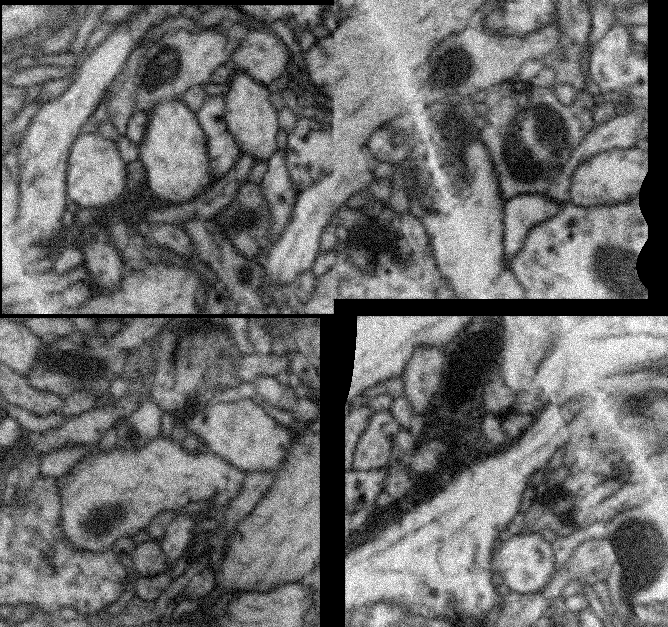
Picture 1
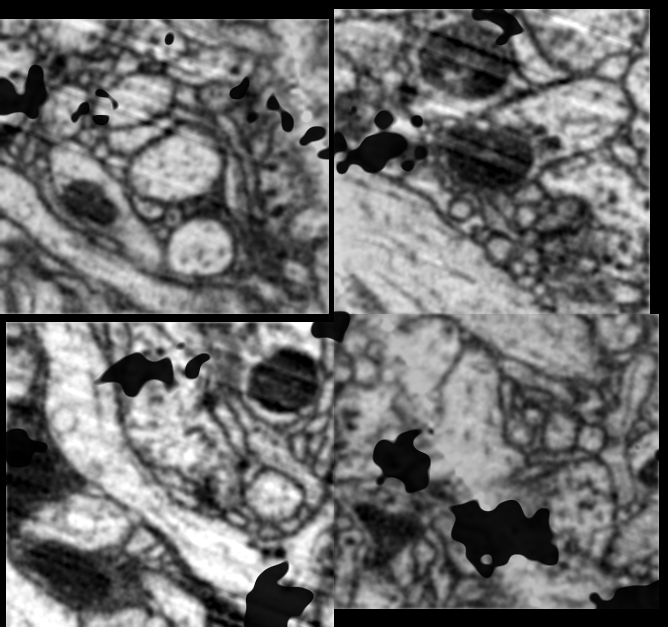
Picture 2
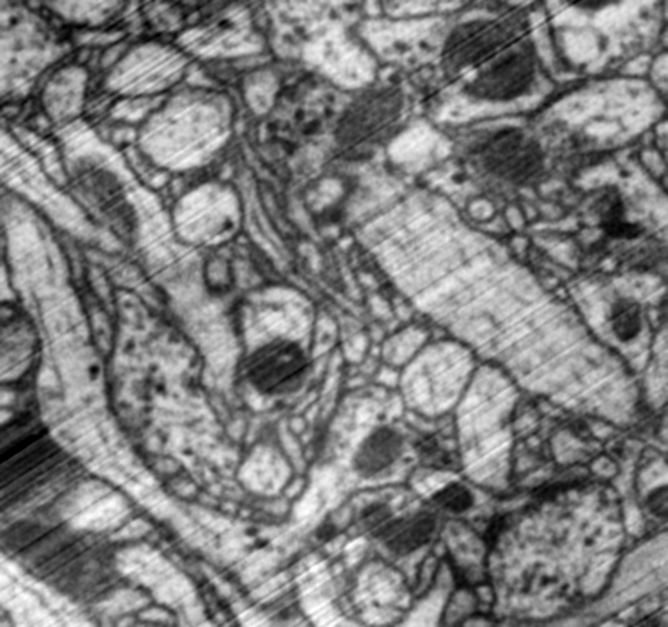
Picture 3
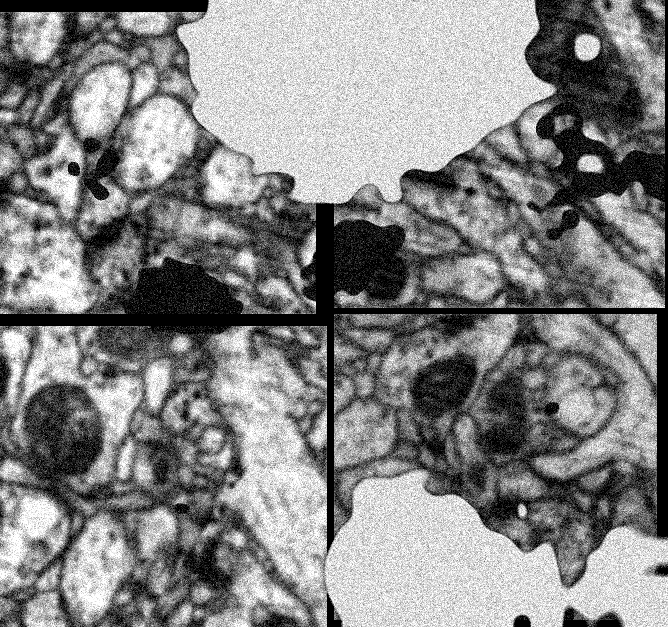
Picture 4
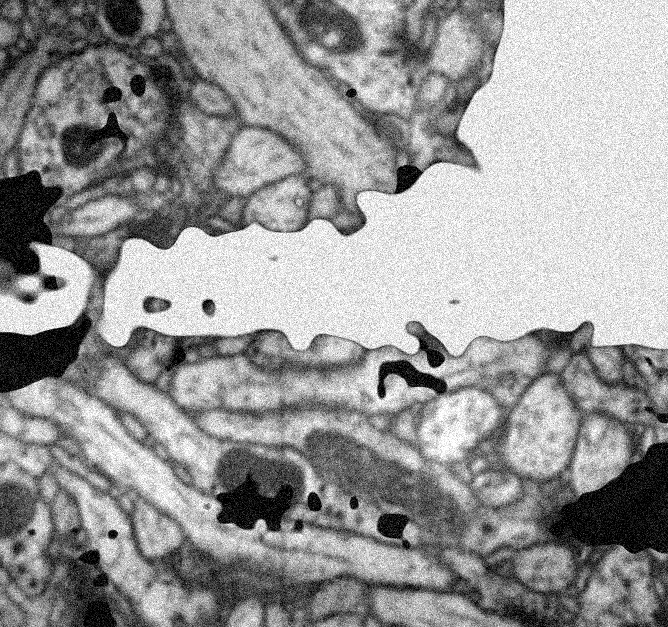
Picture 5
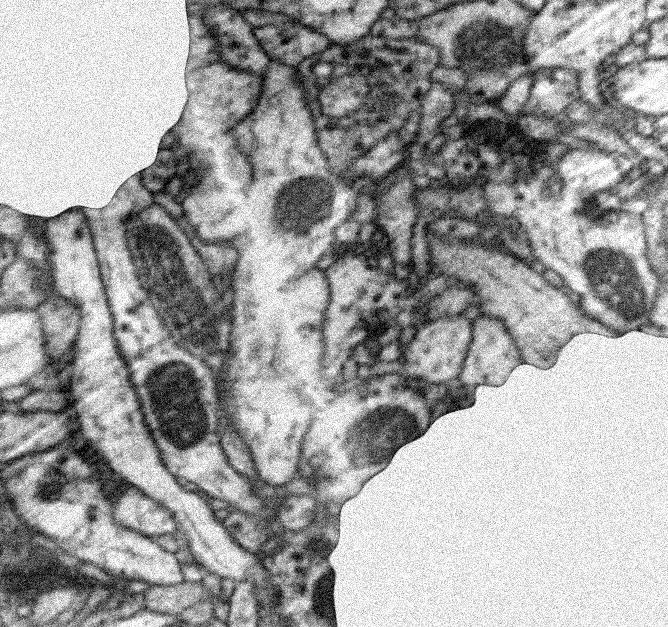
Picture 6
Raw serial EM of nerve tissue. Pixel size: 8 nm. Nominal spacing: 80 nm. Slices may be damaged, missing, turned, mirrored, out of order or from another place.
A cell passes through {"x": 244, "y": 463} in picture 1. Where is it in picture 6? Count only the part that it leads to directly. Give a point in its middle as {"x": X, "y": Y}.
{"x": 437, "y": 355}

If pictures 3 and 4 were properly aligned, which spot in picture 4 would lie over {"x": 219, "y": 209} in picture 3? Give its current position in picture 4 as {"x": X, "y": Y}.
{"x": 235, "y": 180}

